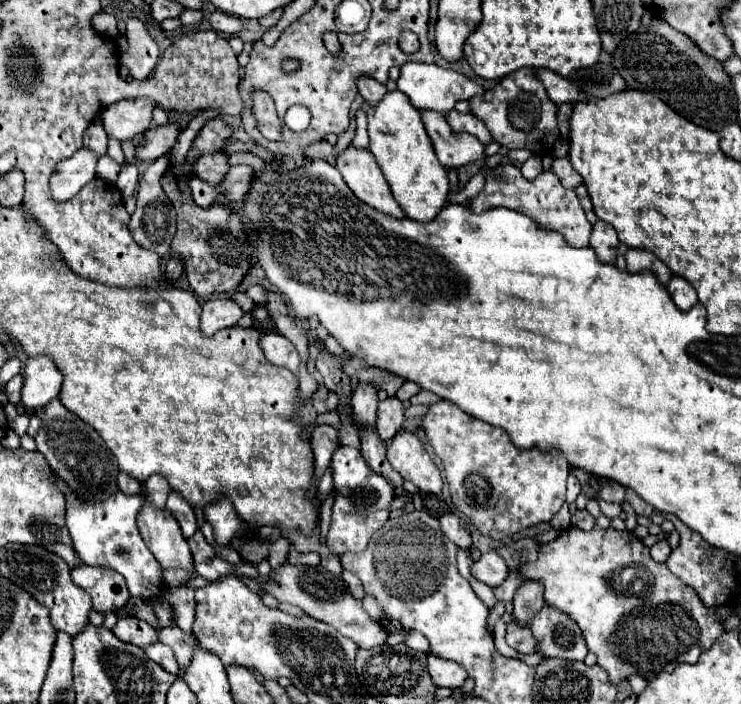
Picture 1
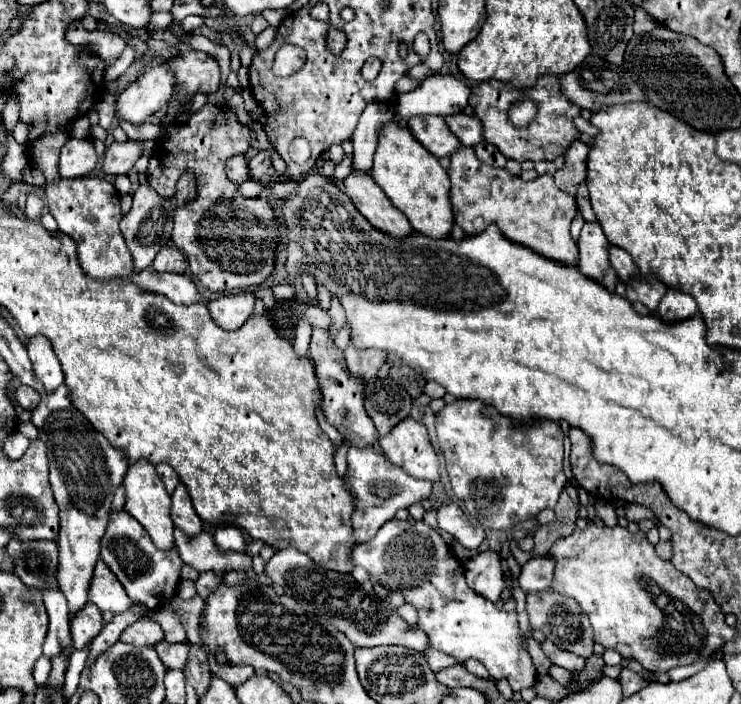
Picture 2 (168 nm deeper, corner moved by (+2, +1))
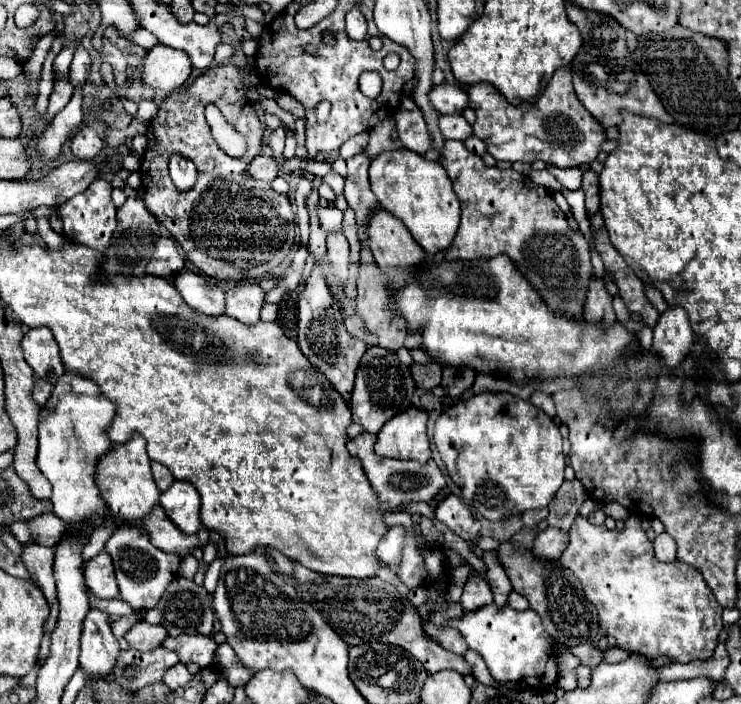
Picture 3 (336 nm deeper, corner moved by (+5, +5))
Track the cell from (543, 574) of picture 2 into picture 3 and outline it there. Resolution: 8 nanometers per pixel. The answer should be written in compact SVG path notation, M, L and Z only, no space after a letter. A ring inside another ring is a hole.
M548 526L546 530L542 530L542 532L536 536L534 554L540 556L540 558L556 560L556 558L560 558L560 554L564 552L566 546L568 546L568 532L562 530L562 528Z

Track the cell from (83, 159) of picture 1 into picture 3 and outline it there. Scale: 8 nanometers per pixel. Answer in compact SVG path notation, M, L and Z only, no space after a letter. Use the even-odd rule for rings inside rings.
M82 126L70 138L70 150L72 150L74 158L78 158L78 160L94 160L102 152L102 148L104 148L102 138L98 136L98 132L94 128L88 128L88 126Z

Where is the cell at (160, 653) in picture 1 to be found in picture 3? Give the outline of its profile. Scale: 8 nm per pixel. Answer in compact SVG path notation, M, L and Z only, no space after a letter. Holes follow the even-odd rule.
M180 636L166 638L166 648L174 650L180 656L180 662L198 662L200 666L212 666L218 644L212 636Z

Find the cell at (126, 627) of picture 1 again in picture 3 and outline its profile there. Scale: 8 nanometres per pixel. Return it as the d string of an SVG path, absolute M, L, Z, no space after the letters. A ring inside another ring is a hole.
M140 620L138 624L134 624L128 632L126 632L126 642L136 648L136 650L154 650L156 646L162 646L162 642L166 640L168 632L164 630L164 626L154 626L154 624L148 624L144 620Z

